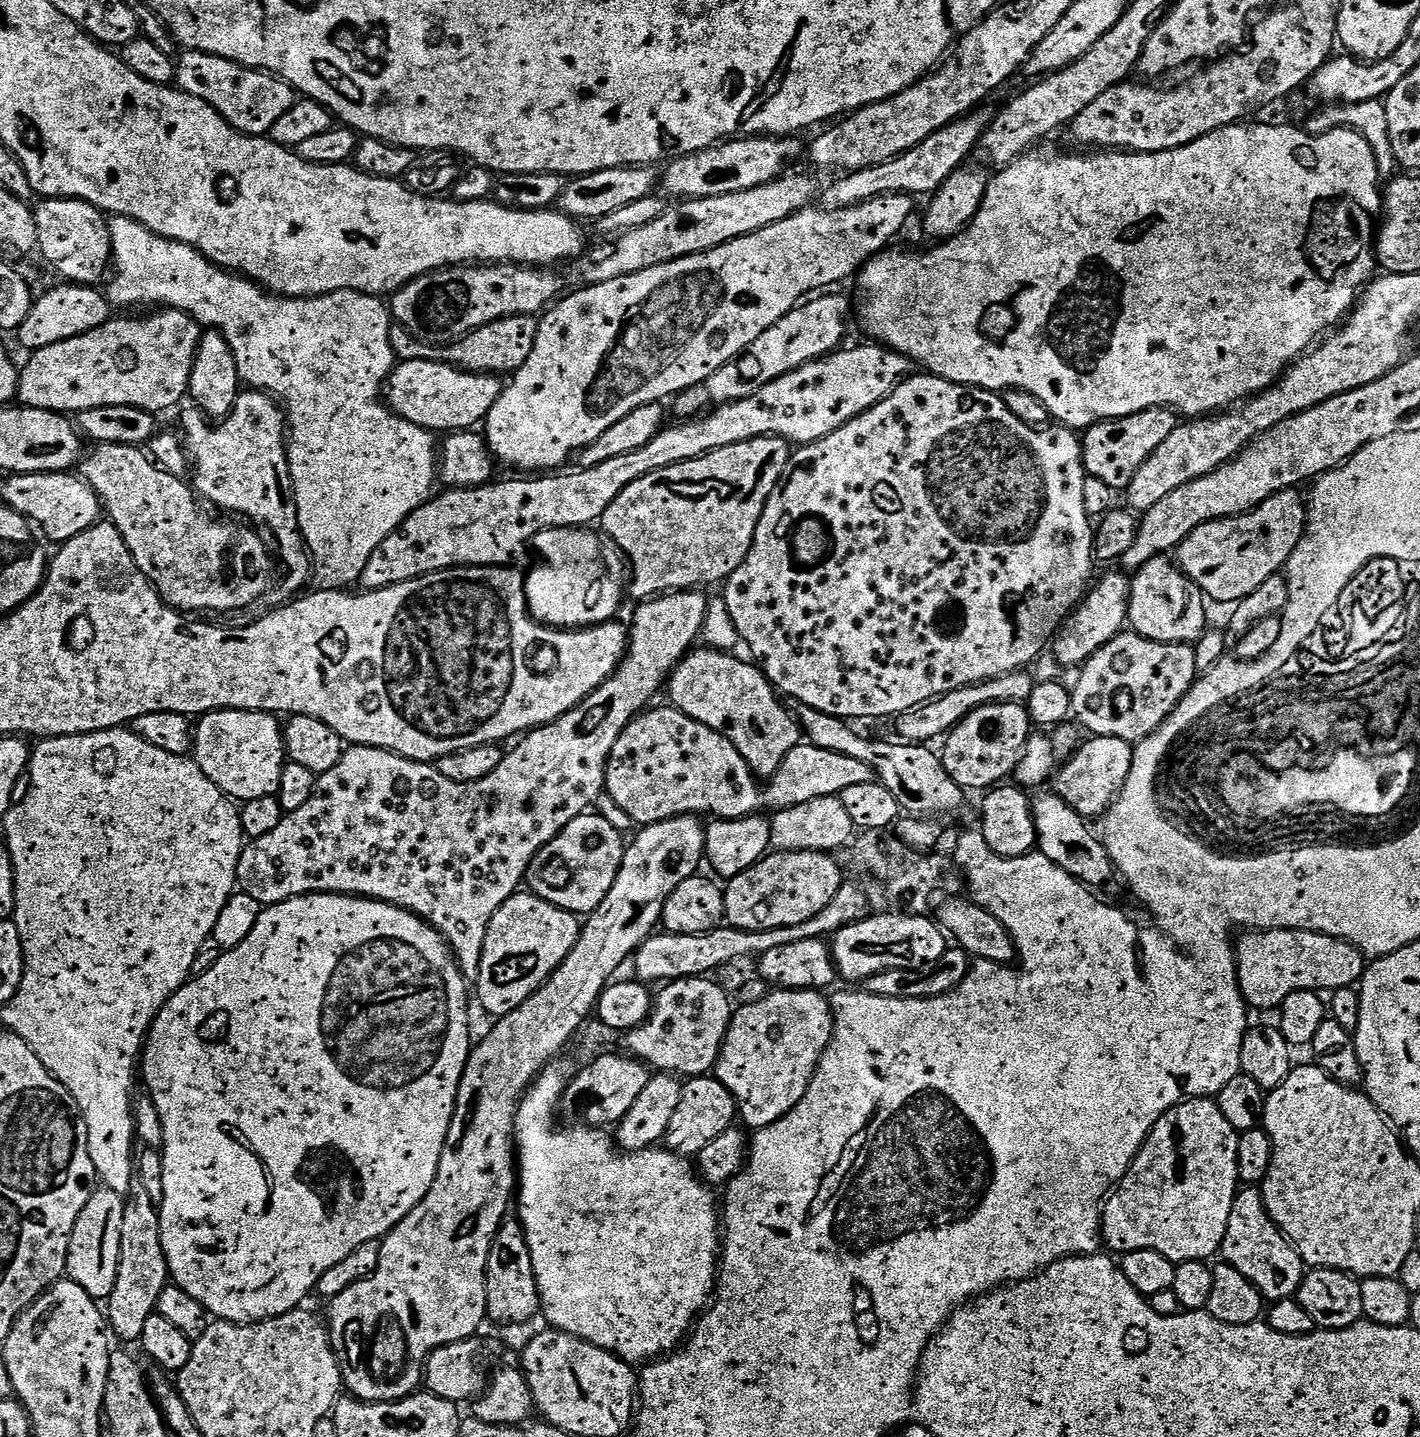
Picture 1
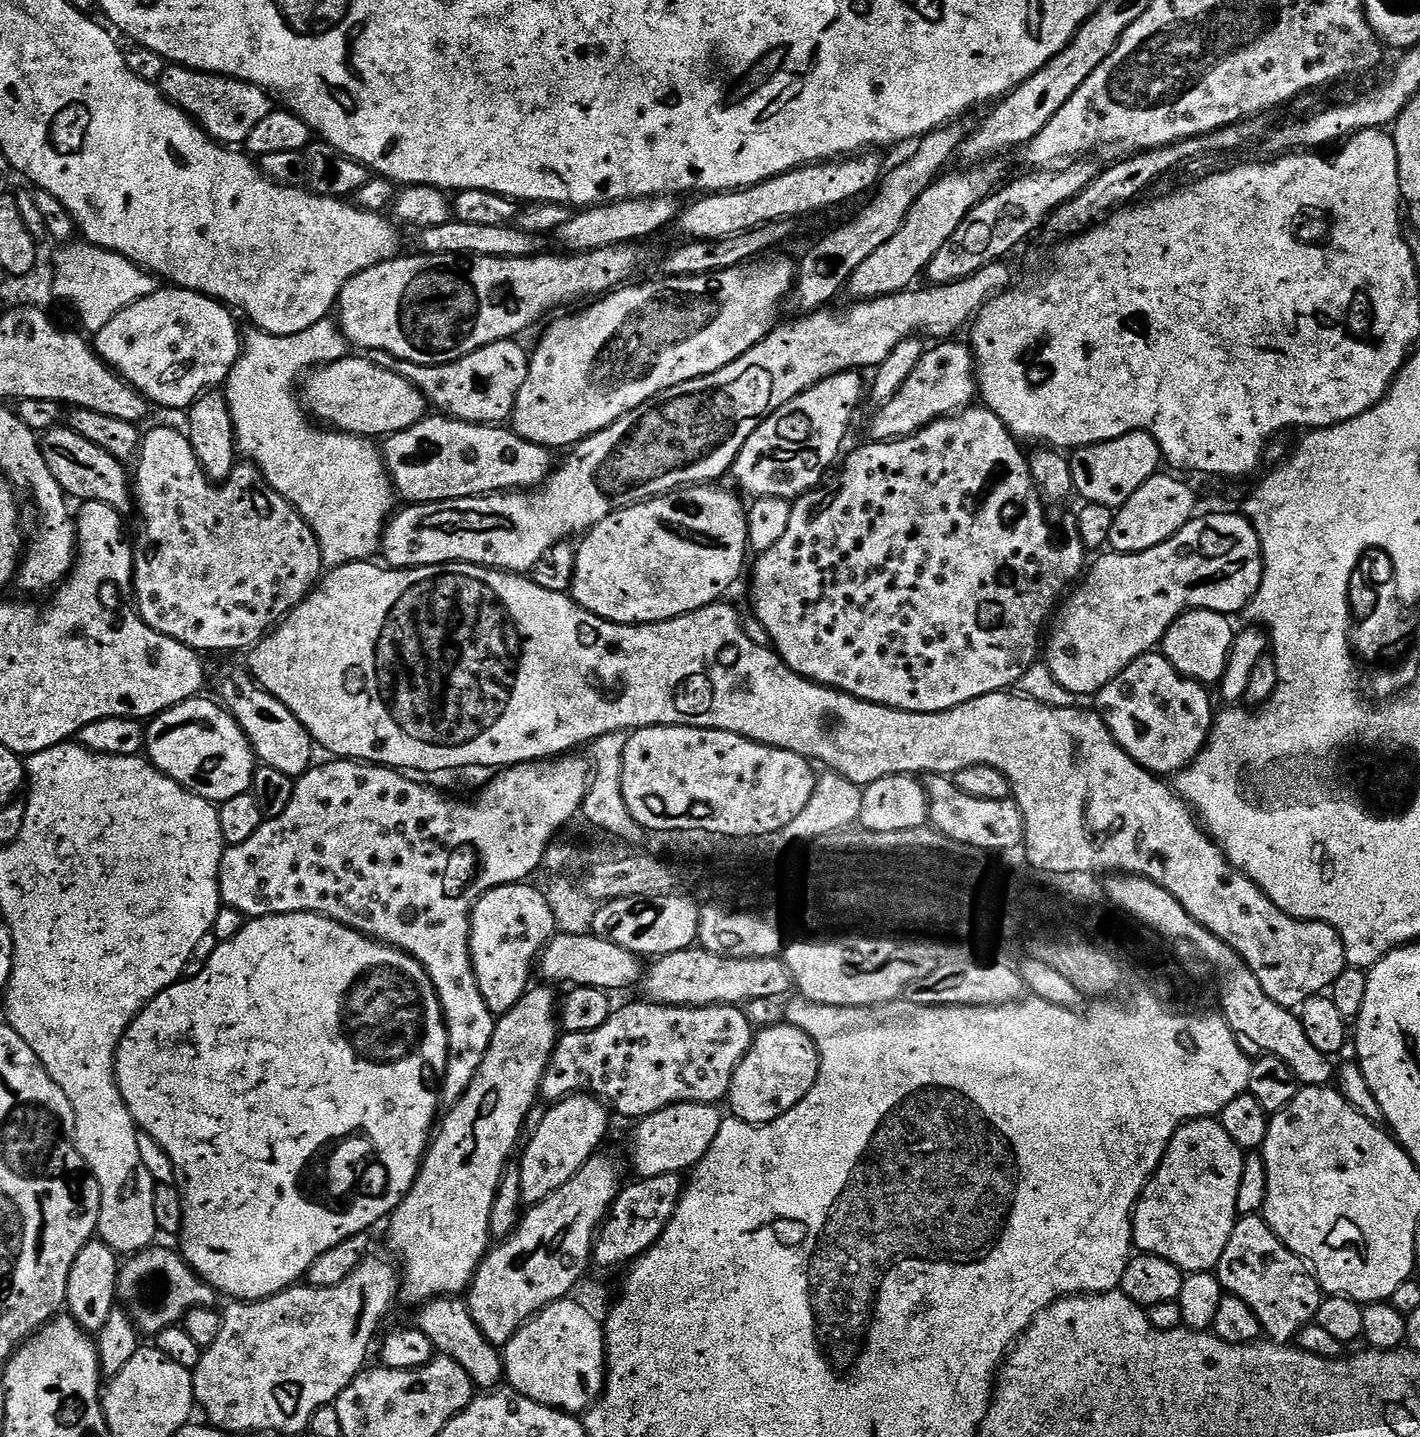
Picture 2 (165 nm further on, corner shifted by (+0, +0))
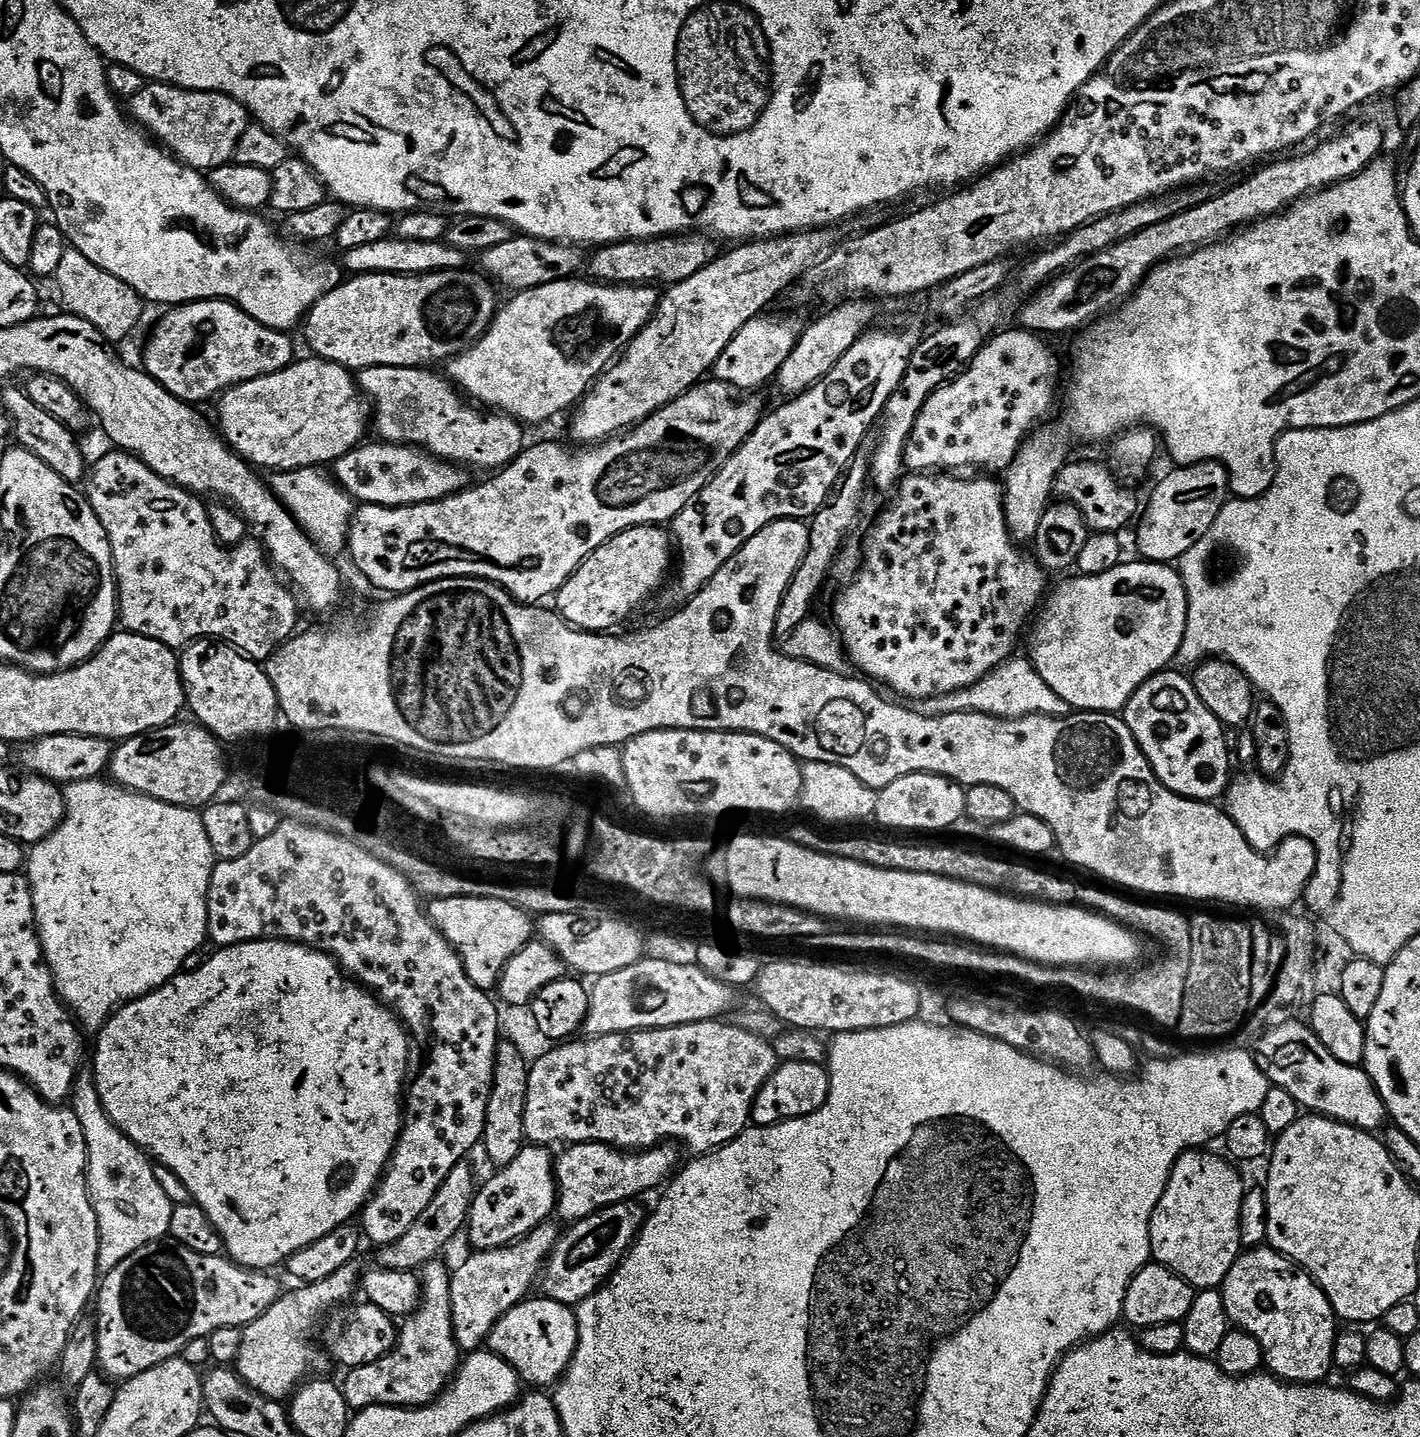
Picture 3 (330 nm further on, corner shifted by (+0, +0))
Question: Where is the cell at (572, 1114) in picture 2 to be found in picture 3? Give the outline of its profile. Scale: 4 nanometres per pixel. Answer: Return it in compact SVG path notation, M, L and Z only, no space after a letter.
M525 1146L510 1166L493 1171L493 1176L479 1185L466 1225L473 1249L504 1248L530 1235L555 1213L556 1165L553 1153L548 1152L544 1146Z

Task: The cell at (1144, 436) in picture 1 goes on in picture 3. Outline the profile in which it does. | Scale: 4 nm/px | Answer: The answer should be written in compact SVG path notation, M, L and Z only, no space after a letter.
M1092 460L1065 463L1056 476L1054 492L1061 501L1070 502L1072 507L1080 511L1092 532L1123 533L1123 528L1128 523L1131 525L1138 516L1135 494L1130 489L1123 488L1106 465L1095 464Z

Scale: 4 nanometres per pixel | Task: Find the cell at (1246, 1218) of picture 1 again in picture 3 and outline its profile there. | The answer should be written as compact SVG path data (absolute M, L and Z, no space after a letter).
M1271 1246L1249 1248L1230 1266L1222 1291L1229 1321L1258 1338L1271 1375L1289 1384L1319 1384L1329 1379L1338 1317L1326 1294L1300 1265Z

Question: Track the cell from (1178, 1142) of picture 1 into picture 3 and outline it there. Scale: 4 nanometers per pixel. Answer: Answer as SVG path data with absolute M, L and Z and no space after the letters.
M1189 1150L1181 1154L1172 1167L1166 1190L1158 1202L1150 1222L1152 1260L1176 1272L1196 1290L1216 1290L1223 1285L1230 1266L1240 1257L1240 1211L1246 1185L1231 1159L1215 1156L1212 1150Z

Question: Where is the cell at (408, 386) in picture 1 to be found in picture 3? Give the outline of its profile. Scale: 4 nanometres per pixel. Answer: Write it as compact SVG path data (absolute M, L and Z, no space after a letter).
M319 358L311 359L297 359L269 376L243 380L219 397L219 431L227 440L228 447L257 469L293 472L299 468L332 466L338 458L359 448L367 437L364 435L370 432L370 404L360 391L357 377L340 364Z

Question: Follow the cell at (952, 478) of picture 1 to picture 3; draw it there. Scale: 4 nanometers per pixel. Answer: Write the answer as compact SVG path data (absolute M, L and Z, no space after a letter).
M918 472L905 475L901 479L891 497L893 498L892 505L881 514L880 521L873 526L872 533L864 540L865 546L868 547L864 552L864 561L859 561L858 571L847 581L849 584L841 590L840 597L832 604L832 616L836 619L834 628L847 659L851 663L853 660L865 672L861 672L865 677L873 681L881 680L882 683L889 684L898 695L909 696L917 702L969 688L971 684L978 683L1005 660L1010 660L1017 651L1015 650L1016 643L1020 640L1020 631L1023 630L1024 623L1028 619L1029 621L1033 619L1049 587L1049 577L1044 569L1031 555L1023 556L1020 553L1023 551L1008 533L1003 487L997 481L995 484L992 480L959 480L956 476L959 475Z

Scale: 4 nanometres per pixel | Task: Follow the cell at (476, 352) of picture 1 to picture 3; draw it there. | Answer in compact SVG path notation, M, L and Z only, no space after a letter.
M370 366L359 369L358 383L374 409L374 432L385 444L422 448L439 460L469 470L504 468L514 463L526 447L525 425L503 412L481 410L475 403L466 402L447 375L439 376L436 370Z

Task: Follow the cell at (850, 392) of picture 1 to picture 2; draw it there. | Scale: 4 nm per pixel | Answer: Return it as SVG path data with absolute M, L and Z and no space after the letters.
M940 342L935 345L937 348L929 347L918 366L914 368L914 374L910 374L910 378L906 378L906 382L902 384L902 390L898 390L898 394L894 394L894 398L890 398L890 402L879 409L880 413L876 416L876 432L880 440L900 440L904 436L915 436L926 425L941 420L944 416L955 416L975 401L972 399L977 399L978 365L972 349L967 343L952 343L956 342Z

